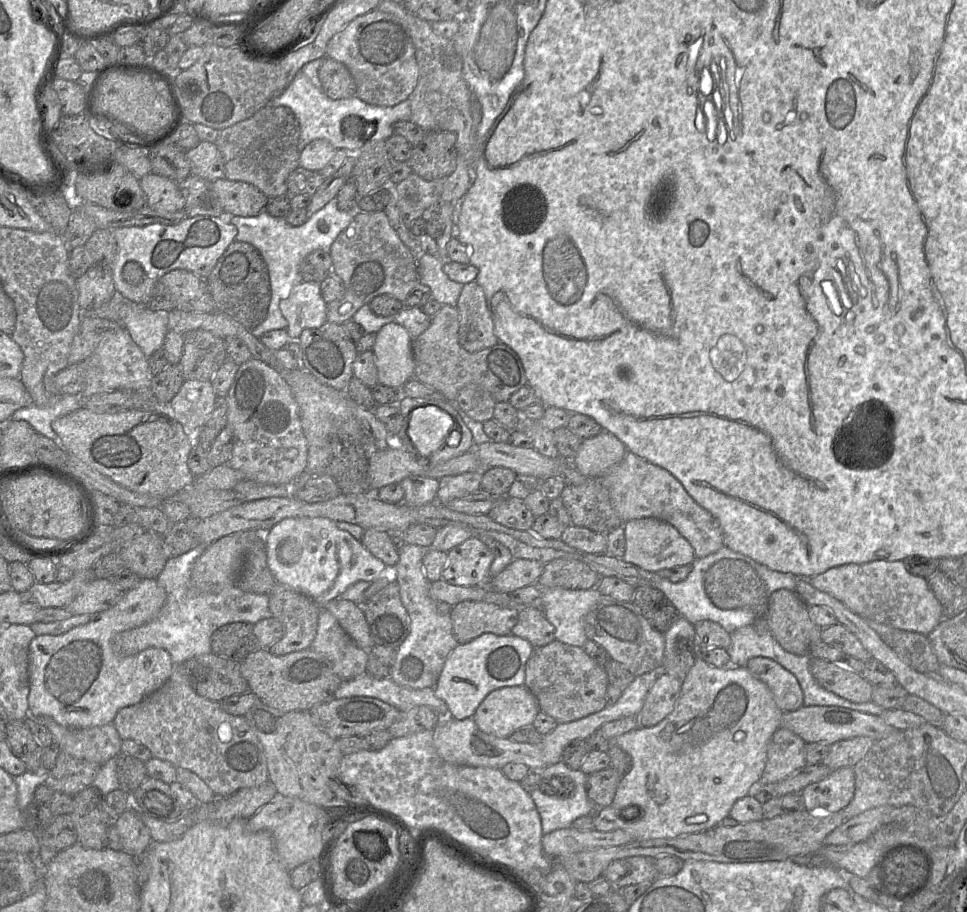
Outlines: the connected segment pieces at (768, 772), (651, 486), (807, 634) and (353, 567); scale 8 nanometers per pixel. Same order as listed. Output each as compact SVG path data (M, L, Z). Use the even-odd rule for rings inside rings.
M779 728L772 736L767 750L767 761L760 779L748 795L755 796L768 784L781 781L804 767L806 743L792 731Z
M627 451L621 462L600 478L609 491L613 508L623 522L645 517L665 521L691 544L696 558L706 557L725 546L719 521L696 503L683 485L666 469Z
M782 588L770 594L767 625L788 652L808 655L811 646L822 641L822 628L810 618L808 608L795 591Z
M286 517L263 534L267 565L277 583L301 592L320 606L338 598L357 581L372 583L389 574L389 568L376 558L349 532L338 528L335 521L326 517Z

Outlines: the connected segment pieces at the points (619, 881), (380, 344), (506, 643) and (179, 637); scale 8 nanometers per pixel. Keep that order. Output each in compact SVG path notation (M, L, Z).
M645 856L615 860L607 866L602 875L612 885L613 890L644 881L654 881L659 876L655 859Z
M395 322L385 324L376 333L372 352L380 384L401 388L414 378L412 340L408 331Z
M484 633L470 642L458 644L444 663L434 686L435 695L446 703L452 718L470 718L493 690L524 685L525 666L533 649L530 642L512 633L504 636Z
M198 544L179 556L168 558L156 578L166 592L166 600L161 610L150 622L114 635L112 648L117 655L126 657L149 647L157 647L165 649L173 663L178 665L195 656L212 652L210 637L220 626L232 622L255 625L259 620L272 616L267 594L246 592L238 585L227 586L216 594L198 592L191 584L191 570L206 547Z

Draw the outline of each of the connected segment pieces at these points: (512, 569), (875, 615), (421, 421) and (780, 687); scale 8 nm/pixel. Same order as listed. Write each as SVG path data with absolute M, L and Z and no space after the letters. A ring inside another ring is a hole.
M514 559L505 569L489 579L489 586L497 592L510 593L516 589L538 585L544 564L529 559Z
M875 560L832 567L811 577L810 583L843 603L868 622L928 635L942 620L943 606L924 577L911 574L902 560Z
M434 405L419 406L410 414L407 434L415 450L430 458L445 446L454 428L455 422L447 412Z
M767 657L751 658L746 668L770 689L776 705L783 712L803 705L803 691L797 678L776 661Z

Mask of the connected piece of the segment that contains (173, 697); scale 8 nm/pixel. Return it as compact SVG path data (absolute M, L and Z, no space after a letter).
M174 668L169 679L143 701L119 710L112 725L123 740L137 741L146 746L153 757L197 774L215 793L216 798L226 798L242 789L269 782L264 748L246 718L229 714L221 708L219 702L198 695L179 669Z

